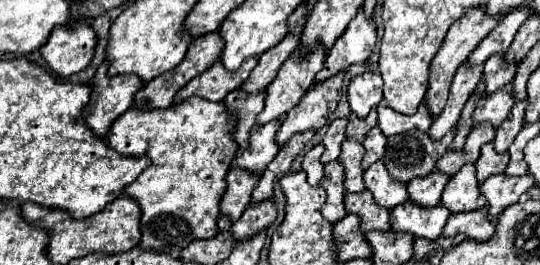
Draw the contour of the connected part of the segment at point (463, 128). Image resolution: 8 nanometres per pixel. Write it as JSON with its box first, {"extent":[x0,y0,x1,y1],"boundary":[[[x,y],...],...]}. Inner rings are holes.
{"extent":[451,81,485,149],"boundary":[[[481,81],[481,83],[475,87],[473,95],[471,95],[469,101],[465,103],[463,113],[461,113],[461,119],[459,119],[459,123],[457,123],[457,135],[455,135],[455,139],[453,139],[453,143],[451,143],[451,149],[461,149],[461,145],[465,145],[465,139],[467,139],[471,127],[473,127],[473,111],[475,111],[475,105],[477,105],[477,101],[481,99],[483,93],[485,93],[485,81]]]}

